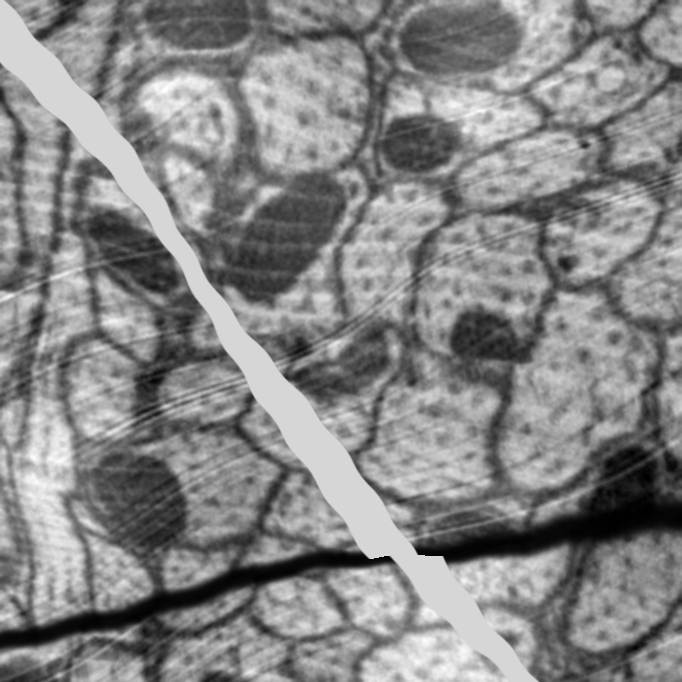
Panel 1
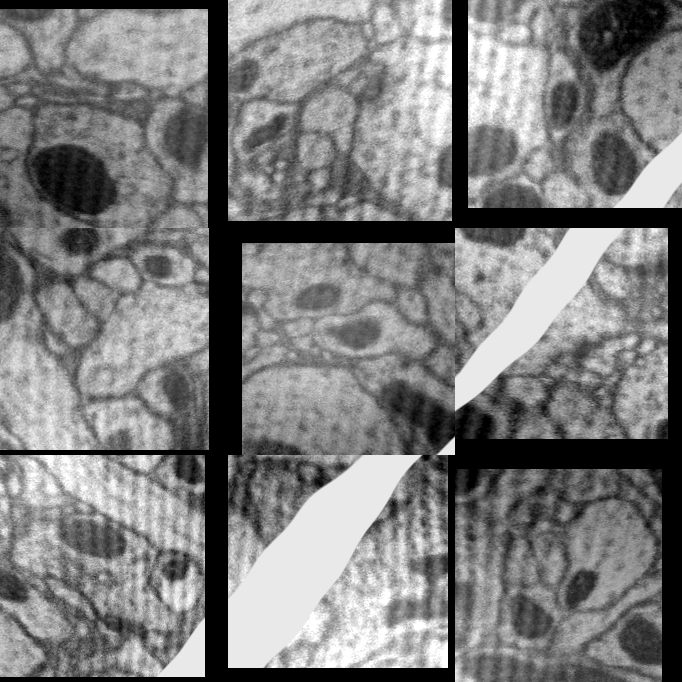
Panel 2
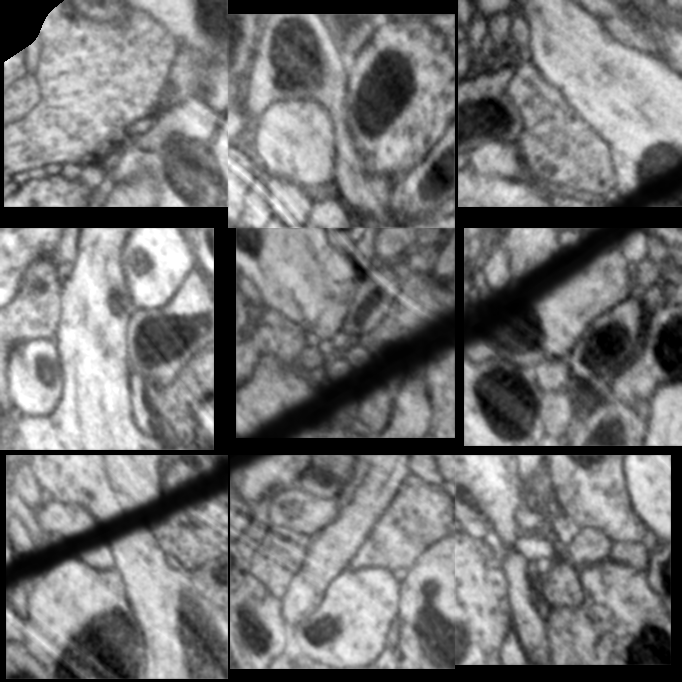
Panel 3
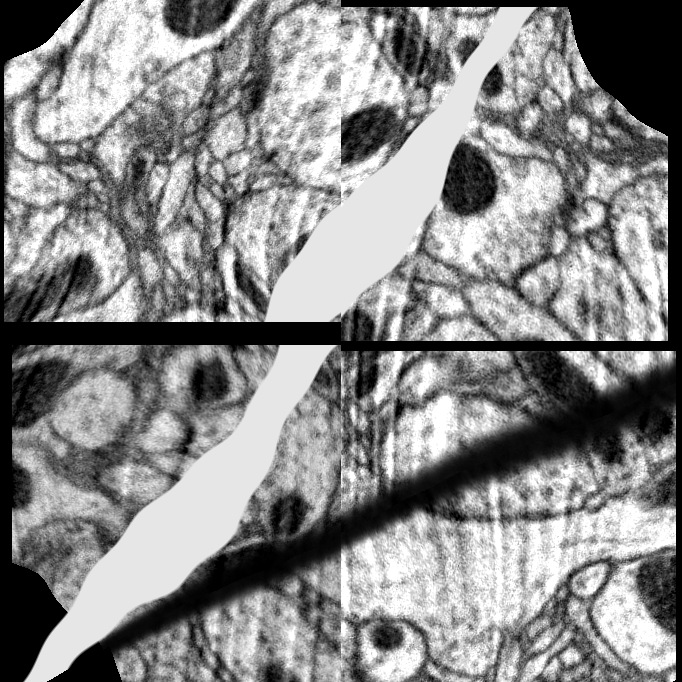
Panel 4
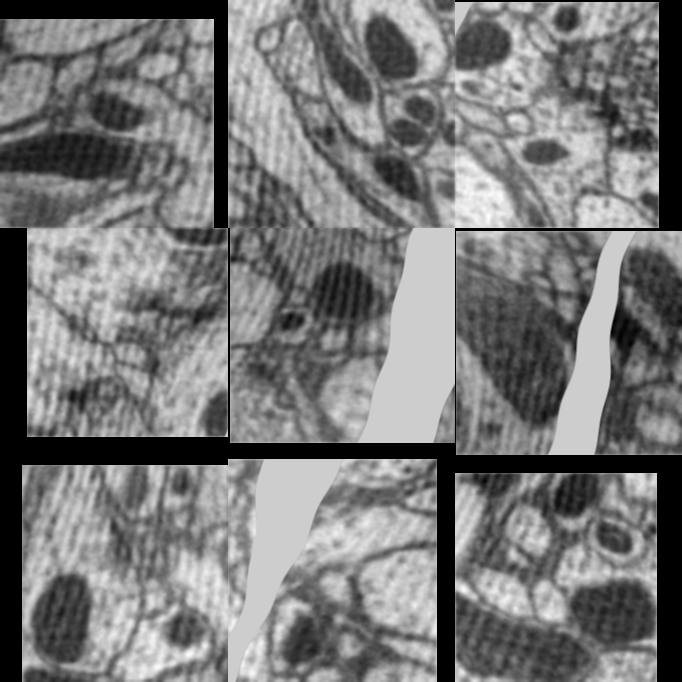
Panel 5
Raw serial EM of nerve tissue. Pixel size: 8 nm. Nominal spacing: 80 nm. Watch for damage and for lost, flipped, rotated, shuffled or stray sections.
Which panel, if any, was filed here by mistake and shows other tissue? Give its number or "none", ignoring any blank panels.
1

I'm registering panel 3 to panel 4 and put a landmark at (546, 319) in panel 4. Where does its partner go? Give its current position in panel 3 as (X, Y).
(404, 468)

